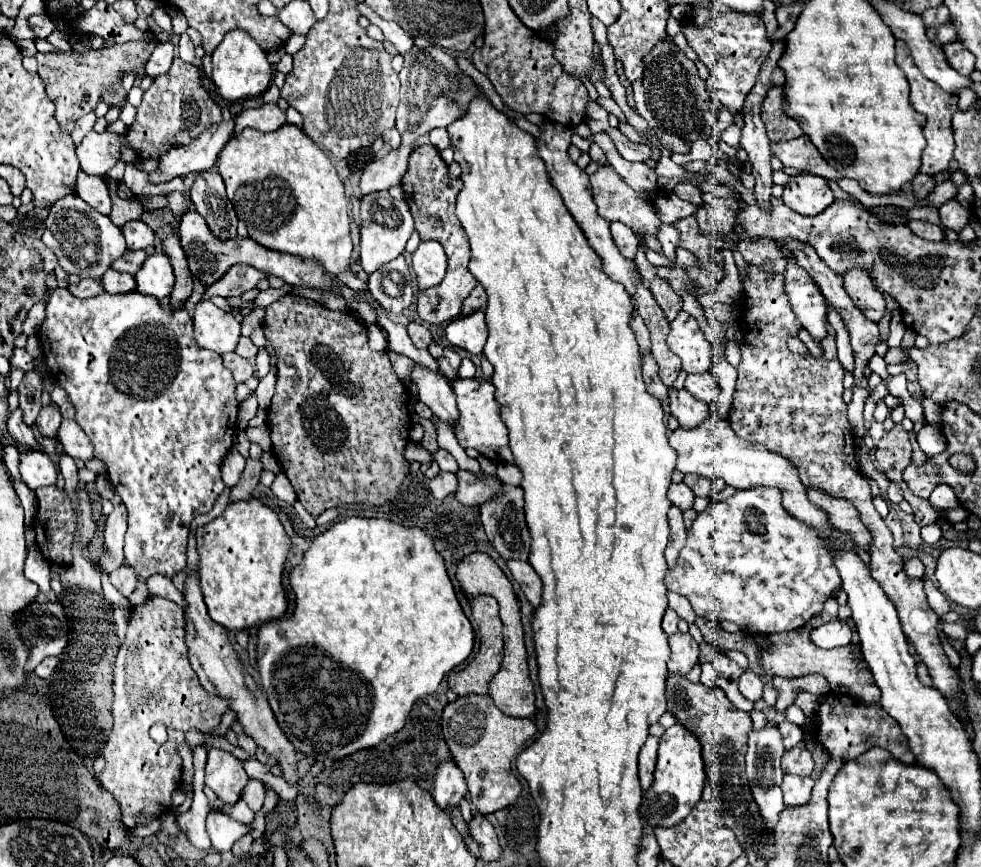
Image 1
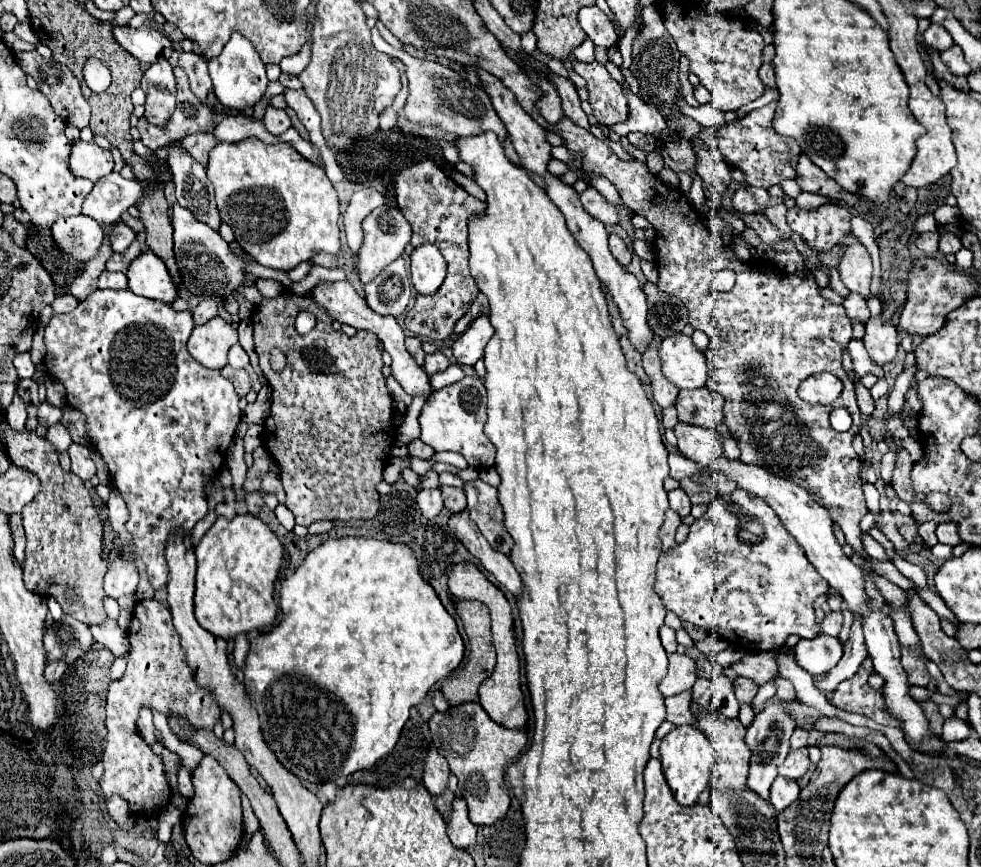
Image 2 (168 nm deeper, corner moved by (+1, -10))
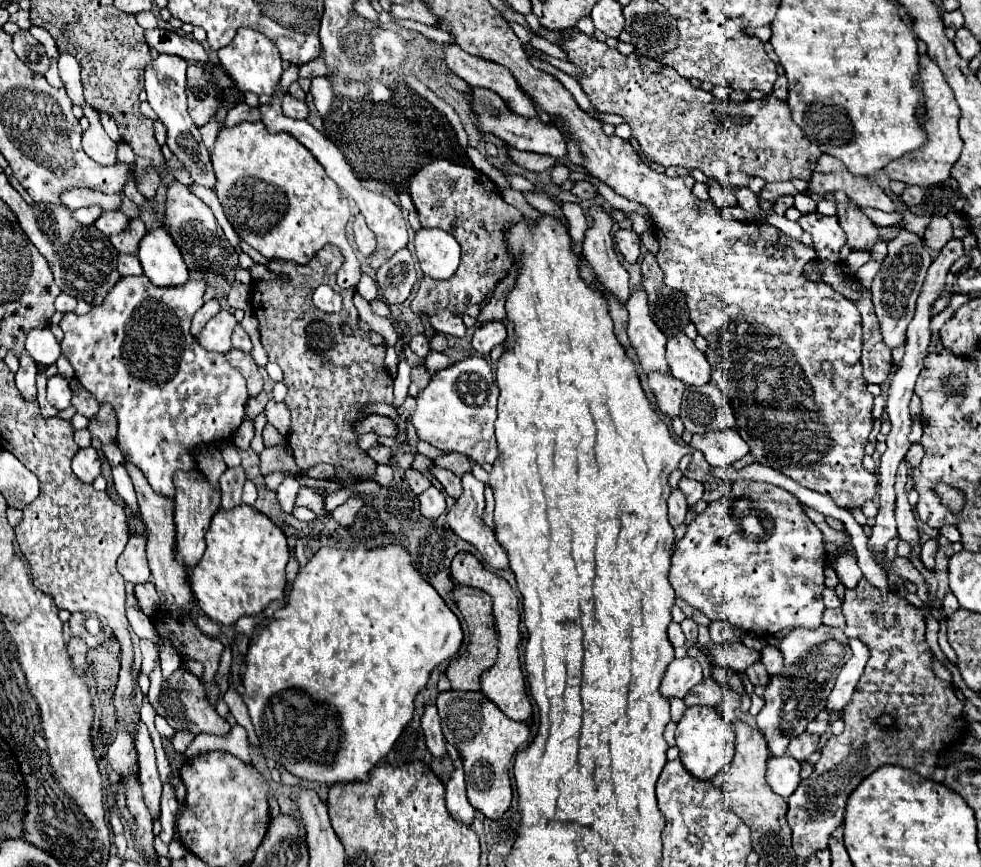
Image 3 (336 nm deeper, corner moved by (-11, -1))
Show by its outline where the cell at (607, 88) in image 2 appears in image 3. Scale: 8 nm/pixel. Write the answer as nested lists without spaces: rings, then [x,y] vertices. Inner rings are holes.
[[[582,31],[570,33],[560,41],[562,51],[568,55],[568,61],[580,67],[582,77],[578,79],[582,91],[588,95],[594,109],[604,113],[614,113],[624,117],[624,121],[632,129],[632,137],[640,145],[640,153],[646,161],[654,161],[658,165],[670,167],[680,165],[686,169],[700,169],[706,177],[718,179],[724,189],[740,189],[748,187],[750,177],[762,177],[764,181],[790,181],[804,179],[810,181],[820,149],[810,143],[800,127],[792,121],[790,109],[786,101],[780,101],[772,95],[764,99],[748,99],[744,103],[722,101],[716,95],[704,91],[702,87],[694,87],[688,79],[680,77],[674,69],[662,65],[662,71],[652,71],[640,63],[640,53],[634,51],[630,55],[622,55],[596,37],[588,37]]]

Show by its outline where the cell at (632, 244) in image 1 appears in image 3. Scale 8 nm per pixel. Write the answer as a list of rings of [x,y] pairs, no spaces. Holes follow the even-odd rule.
[[[620,229],[614,235],[616,247],[628,263],[636,263],[640,257],[640,237],[632,229]]]

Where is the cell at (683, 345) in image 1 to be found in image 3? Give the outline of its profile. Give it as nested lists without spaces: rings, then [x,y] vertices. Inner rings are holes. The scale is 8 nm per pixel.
[[[684,333],[668,339],[666,359],[670,373],[684,381],[684,385],[706,385],[710,381],[710,363],[706,355],[694,347],[694,341]]]

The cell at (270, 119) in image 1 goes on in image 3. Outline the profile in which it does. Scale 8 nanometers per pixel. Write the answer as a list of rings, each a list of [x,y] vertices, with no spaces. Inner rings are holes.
[[[290,93],[282,99],[282,109],[284,109],[284,115],[286,115],[286,117],[292,117],[292,119],[306,119],[308,113],[310,113],[306,101],[296,99],[296,97],[292,97]]]

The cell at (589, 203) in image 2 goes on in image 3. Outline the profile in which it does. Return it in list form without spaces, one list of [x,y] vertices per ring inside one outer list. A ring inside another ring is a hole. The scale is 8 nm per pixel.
[[[576,181],[574,187],[570,189],[572,195],[576,195],[578,199],[594,199],[598,193],[594,191],[594,185],[590,185],[588,181]]]

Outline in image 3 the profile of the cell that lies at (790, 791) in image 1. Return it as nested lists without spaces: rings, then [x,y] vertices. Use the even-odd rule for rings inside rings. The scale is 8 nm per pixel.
[[[788,753],[782,757],[770,757],[766,769],[766,781],[774,793],[788,799],[800,783],[800,763]]]

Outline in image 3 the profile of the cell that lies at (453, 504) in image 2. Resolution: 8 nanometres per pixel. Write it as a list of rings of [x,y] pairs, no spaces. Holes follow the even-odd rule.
[[[432,465],[430,469],[432,469],[432,475],[434,475],[434,477],[440,481],[442,489],[446,491],[446,495],[448,495],[448,497],[456,499],[456,497],[462,493],[460,477],[456,477],[452,471],[448,471],[448,469],[442,469],[442,467],[436,467],[436,465]]]

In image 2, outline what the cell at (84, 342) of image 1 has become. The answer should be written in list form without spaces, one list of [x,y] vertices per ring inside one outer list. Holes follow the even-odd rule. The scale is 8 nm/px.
[[[94,290],[84,302],[78,304],[78,308],[70,314],[54,314],[46,326],[44,332],[44,344],[46,344],[46,356],[44,356],[44,364],[48,368],[48,372],[58,378],[64,388],[66,388],[66,402],[80,410],[86,416],[86,434],[88,434],[88,442],[92,446],[92,450],[96,450],[102,460],[108,464],[110,470],[110,480],[114,484],[114,488],[118,488],[120,496],[124,498],[130,516],[126,522],[126,530],[132,536],[132,546],[126,546],[122,556],[128,562],[136,564],[136,558],[140,558],[146,566],[146,574],[148,574],[148,582],[152,584],[152,588],[162,588],[166,586],[166,578],[168,578],[168,566],[166,566],[166,558],[164,558],[164,550],[166,550],[166,542],[170,538],[172,532],[182,530],[182,534],[190,534],[190,530],[194,528],[194,524],[198,520],[202,520],[208,514],[208,500],[206,500],[206,484],[212,480],[212,476],[218,476],[220,466],[224,464],[226,458],[226,450],[230,446],[230,442],[234,440],[236,434],[236,426],[242,418],[242,410],[238,406],[240,398],[234,390],[234,386],[220,376],[218,370],[210,370],[200,366],[186,350],[186,342],[190,338],[190,332],[194,328],[192,322],[192,314],[190,312],[176,312],[172,306],[164,304],[164,302],[156,302],[156,300],[148,300],[142,296],[132,294],[132,290]]]

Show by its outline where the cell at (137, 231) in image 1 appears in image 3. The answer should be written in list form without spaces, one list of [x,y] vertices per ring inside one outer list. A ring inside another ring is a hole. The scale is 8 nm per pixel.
[[[114,211],[114,213],[102,213],[102,217],[98,217],[98,221],[94,221],[94,227],[98,231],[102,231],[104,235],[116,235],[122,233],[128,225],[128,217],[122,211]]]

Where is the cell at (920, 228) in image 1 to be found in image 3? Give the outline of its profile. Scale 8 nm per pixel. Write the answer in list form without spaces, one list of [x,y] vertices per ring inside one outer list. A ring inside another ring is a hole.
[[[932,217],[924,233],[924,245],[932,251],[940,251],[952,239],[952,225],[946,217]]]

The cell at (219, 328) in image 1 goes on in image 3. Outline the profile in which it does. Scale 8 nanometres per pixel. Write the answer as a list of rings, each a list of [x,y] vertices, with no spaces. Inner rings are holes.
[[[220,311],[218,315],[214,315],[206,327],[202,329],[202,333],[198,335],[198,343],[206,349],[206,351],[218,351],[218,353],[226,353],[230,351],[232,343],[232,329],[236,325],[236,319],[230,311]]]

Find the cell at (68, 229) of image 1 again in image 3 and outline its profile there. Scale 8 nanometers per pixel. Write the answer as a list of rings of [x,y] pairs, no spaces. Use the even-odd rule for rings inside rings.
[[[92,205],[92,207],[82,207],[82,209],[72,211],[72,217],[76,221],[80,221],[82,225],[92,225],[100,217],[100,213],[102,213],[102,209],[98,209],[98,205]]]

